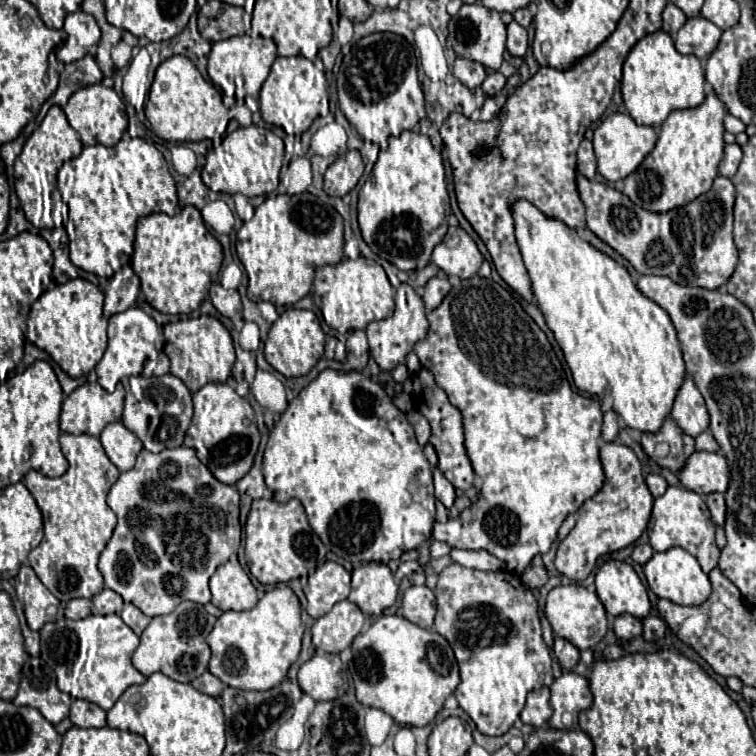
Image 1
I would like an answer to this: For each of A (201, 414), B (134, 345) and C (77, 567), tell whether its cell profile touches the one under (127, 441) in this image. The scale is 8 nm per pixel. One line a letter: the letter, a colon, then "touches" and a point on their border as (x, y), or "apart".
A: apart
B: apart
C: touches (108, 457)

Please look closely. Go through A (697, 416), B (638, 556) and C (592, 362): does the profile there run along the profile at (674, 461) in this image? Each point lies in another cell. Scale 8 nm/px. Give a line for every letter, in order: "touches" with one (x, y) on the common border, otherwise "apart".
A: touches (680, 428)
B: apart
C: touches (658, 430)

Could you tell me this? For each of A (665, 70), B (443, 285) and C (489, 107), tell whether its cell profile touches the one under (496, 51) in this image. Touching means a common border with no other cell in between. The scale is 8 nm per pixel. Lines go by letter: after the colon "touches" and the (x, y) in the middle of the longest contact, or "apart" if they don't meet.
A: apart
B: apart
C: apart

